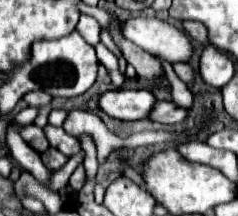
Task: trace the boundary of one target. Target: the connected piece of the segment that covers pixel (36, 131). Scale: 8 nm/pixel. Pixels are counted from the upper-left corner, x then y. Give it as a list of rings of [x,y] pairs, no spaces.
[[[35,124],[21,126],[20,135],[37,152],[42,153],[49,143],[44,135],[43,129]]]

